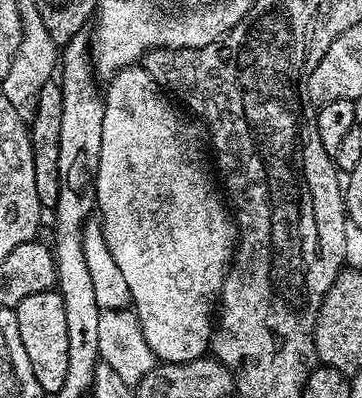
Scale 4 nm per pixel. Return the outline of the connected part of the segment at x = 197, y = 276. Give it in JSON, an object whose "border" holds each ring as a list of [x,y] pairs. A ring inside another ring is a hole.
{"border":[[[139,64],[127,65],[125,69],[119,69],[110,78],[107,85],[106,92],[103,94],[102,159],[98,159],[95,212],[98,214],[98,220],[104,232],[106,247],[110,247],[110,255],[114,255],[114,263],[118,263],[118,271],[122,271],[122,275],[126,278],[126,287],[130,287],[131,308],[134,310],[137,319],[140,320],[142,335],[145,336],[146,343],[149,344],[155,360],[160,363],[165,361],[173,361],[174,363],[193,361],[209,352],[214,332],[214,310],[218,305],[220,289],[224,285],[224,276],[227,275],[228,266],[232,263],[238,240],[238,226],[225,198],[222,196],[221,190],[218,188],[217,182],[216,185],[212,182],[214,169],[210,164],[209,154],[208,157],[204,154],[206,137],[201,126],[191,116],[188,116],[189,118],[183,117],[179,113],[181,110],[170,100],[169,94],[163,92],[159,83]]]}

